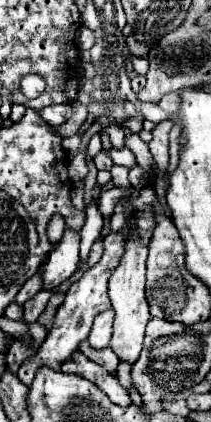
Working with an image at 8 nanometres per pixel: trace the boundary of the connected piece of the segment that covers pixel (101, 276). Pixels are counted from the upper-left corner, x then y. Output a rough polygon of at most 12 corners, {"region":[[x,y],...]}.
{"region":[[122,233],[106,235],[104,255],[72,283],[54,325],[18,377],[38,365],[58,371],[111,307],[106,289],[124,253]]}

